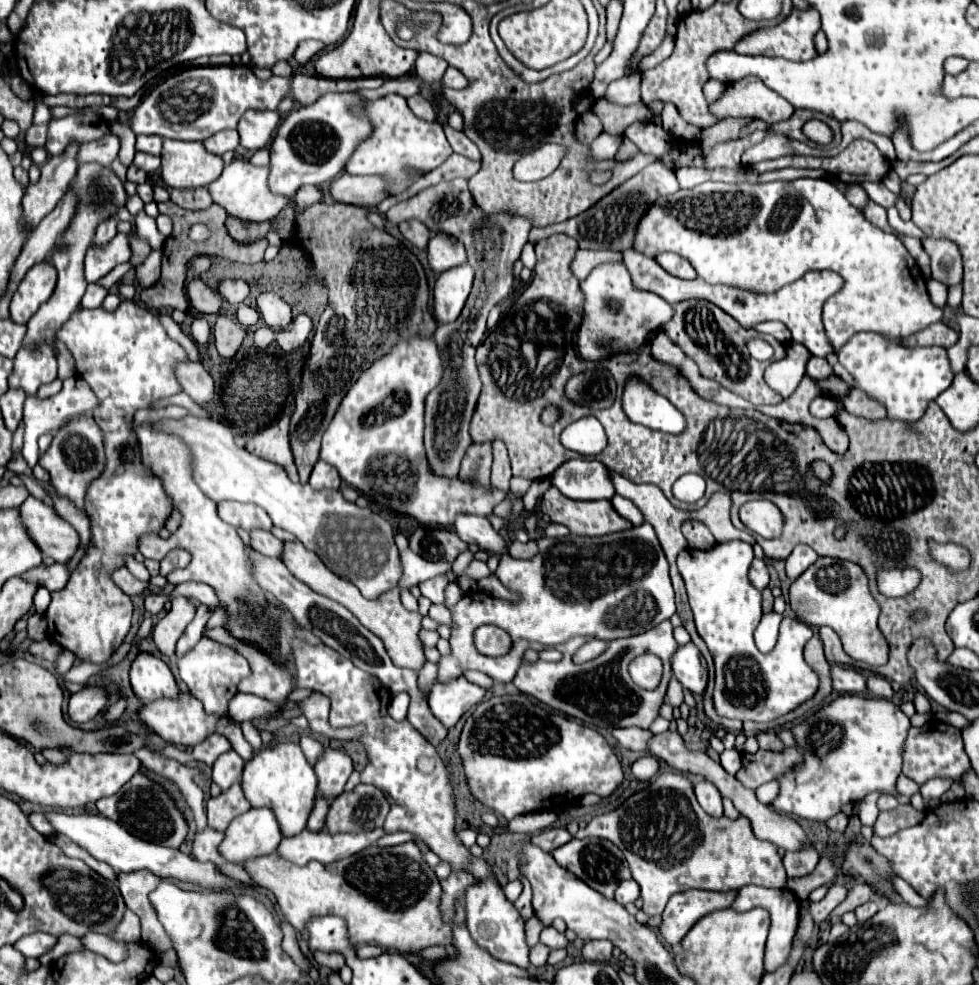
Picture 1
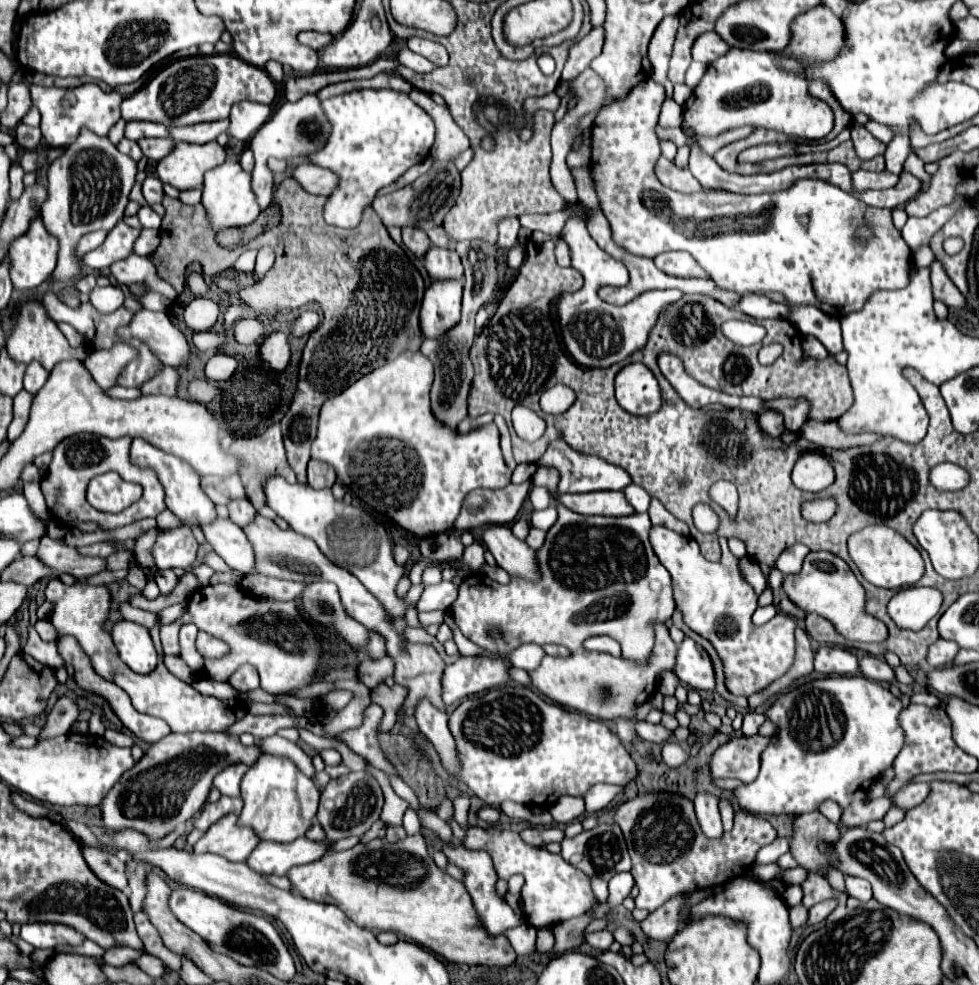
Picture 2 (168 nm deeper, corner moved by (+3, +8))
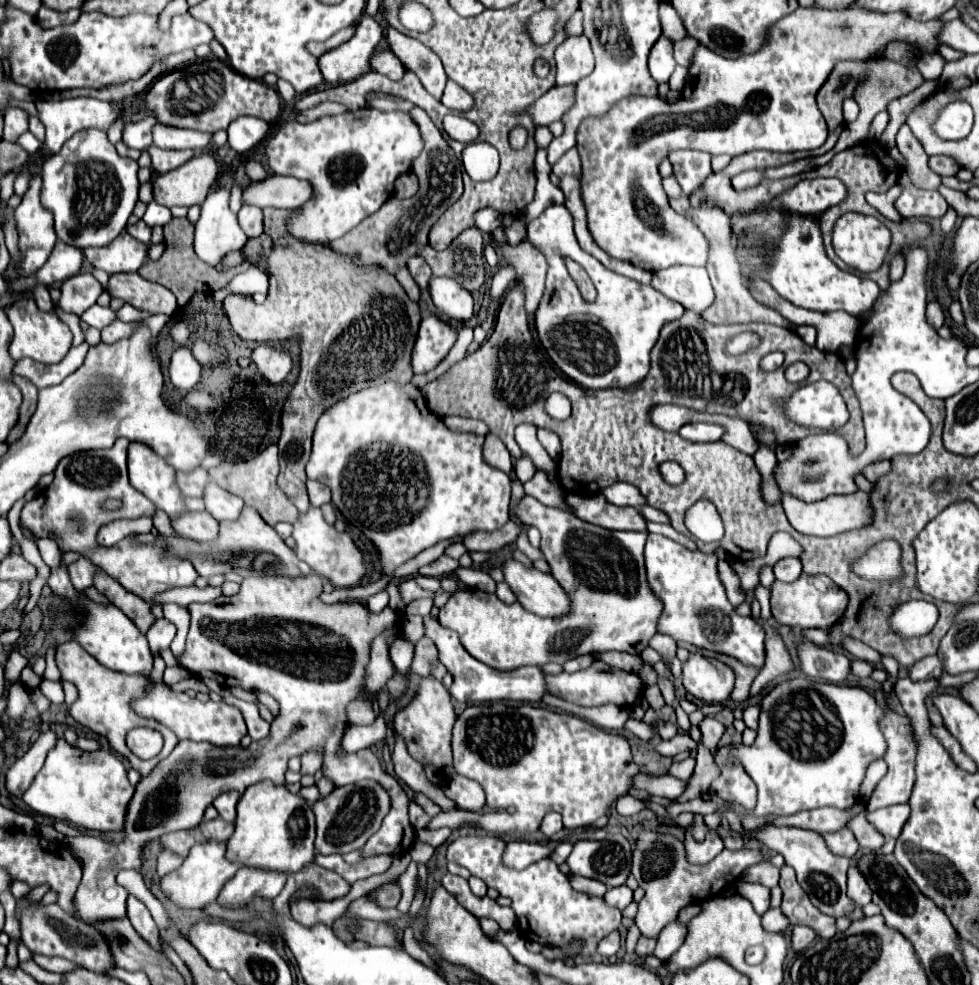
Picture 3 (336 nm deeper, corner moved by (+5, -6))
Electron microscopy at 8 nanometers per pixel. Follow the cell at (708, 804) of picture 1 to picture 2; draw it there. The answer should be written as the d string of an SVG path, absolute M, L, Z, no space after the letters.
M706 792L696 794L694 812L696 812L696 820L702 828L702 832L708 838L720 838L724 834L722 822L720 822L720 812L718 812L718 798L714 798Z

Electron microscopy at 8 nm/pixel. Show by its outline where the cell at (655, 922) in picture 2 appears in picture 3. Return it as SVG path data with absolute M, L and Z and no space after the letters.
M640 936L638 946L636 946L636 954L638 956L648 956L648 954L654 952L654 948L656 948L656 938L644 938L644 936Z

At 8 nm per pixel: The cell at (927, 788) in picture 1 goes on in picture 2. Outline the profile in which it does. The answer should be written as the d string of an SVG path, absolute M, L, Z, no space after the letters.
M912 782L892 796L892 806L908 812L914 806L918 806L926 796L928 796L928 784L926 782Z

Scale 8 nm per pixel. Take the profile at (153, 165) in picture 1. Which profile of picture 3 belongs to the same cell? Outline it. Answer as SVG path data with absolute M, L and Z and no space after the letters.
M148 148L148 154L152 158L152 168L158 174L164 174L168 170L176 170L178 166L182 166L184 162L188 162L194 152L192 150L162 150L162 148Z

